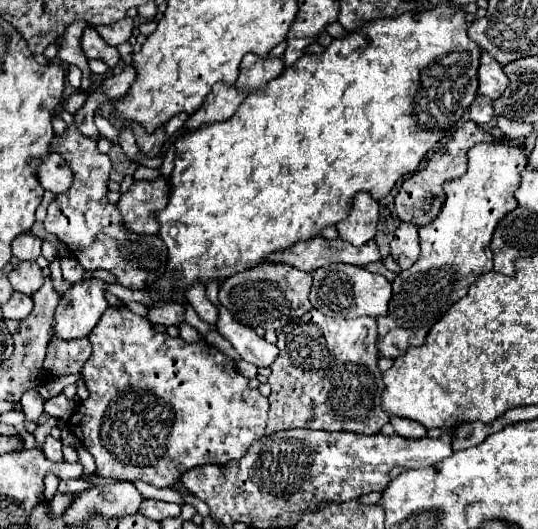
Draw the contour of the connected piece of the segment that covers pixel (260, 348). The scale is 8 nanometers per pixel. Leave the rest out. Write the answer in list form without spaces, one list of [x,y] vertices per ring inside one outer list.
[[[219,305],[217,331],[225,339],[231,341],[231,345],[237,349],[237,353],[241,355],[243,361],[249,361],[249,363],[253,363],[257,367],[269,367],[279,355],[277,345],[267,343],[253,329],[237,323],[223,305]]]

